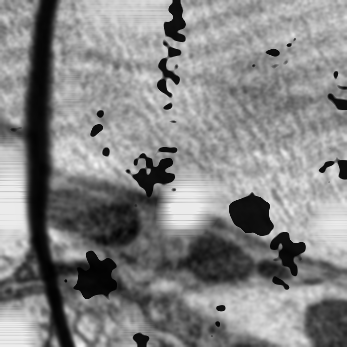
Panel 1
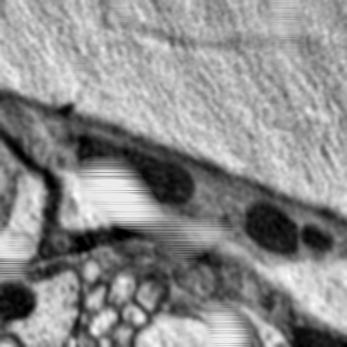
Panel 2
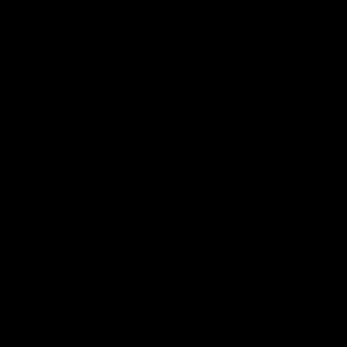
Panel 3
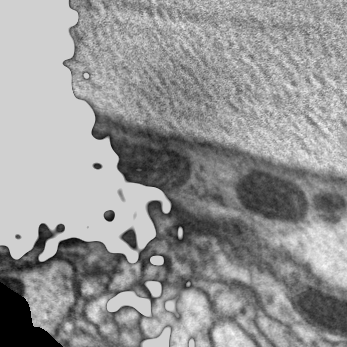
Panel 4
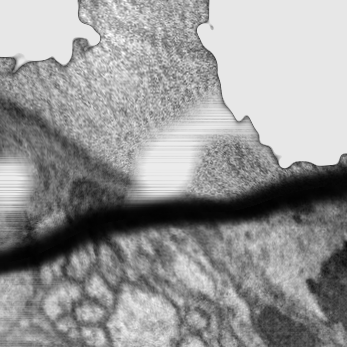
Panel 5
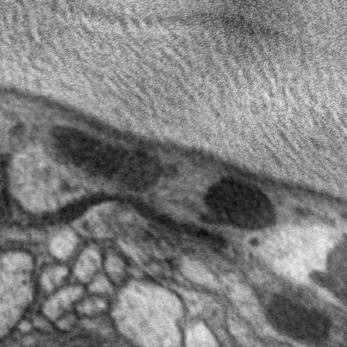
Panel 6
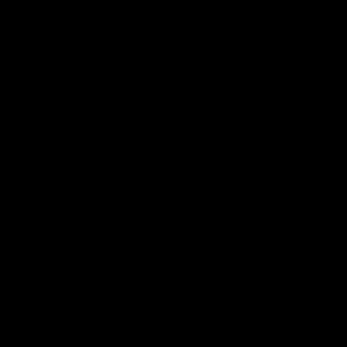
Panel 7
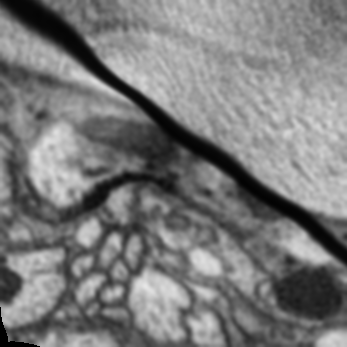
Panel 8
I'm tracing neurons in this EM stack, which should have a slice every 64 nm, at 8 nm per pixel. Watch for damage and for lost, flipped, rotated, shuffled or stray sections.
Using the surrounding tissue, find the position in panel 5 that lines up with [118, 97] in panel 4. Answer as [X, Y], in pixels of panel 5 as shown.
[113, 144]

